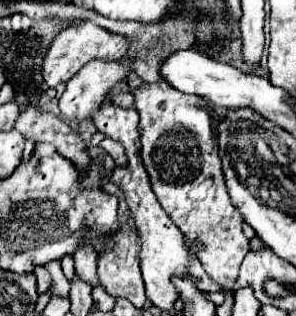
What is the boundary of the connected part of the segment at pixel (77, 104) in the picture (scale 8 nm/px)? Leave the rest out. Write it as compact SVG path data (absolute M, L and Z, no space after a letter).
M122 58L120 62L90 62L66 82L66 90L60 98L60 112L70 120L92 118L114 84L118 84L120 78L126 78L128 72L132 72L132 60L128 58Z

